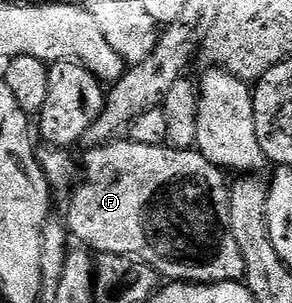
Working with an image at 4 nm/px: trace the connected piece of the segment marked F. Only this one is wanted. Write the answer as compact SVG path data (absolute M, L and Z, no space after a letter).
M131 139L113 141L111 145L93 145L87 150L84 157L84 174L80 177L80 186L72 193L68 201L68 217L66 216L66 228L73 238L76 237L81 246L95 251L97 254L117 253L118 255L130 255L142 259L155 267L161 278L171 279L176 283L191 283L194 285L217 285L227 281L244 281L246 263L242 257L242 251L238 249L238 239L234 239L230 219L228 218L229 182L224 182L225 174L216 166L206 160L195 148L173 149L167 144L147 145Z

